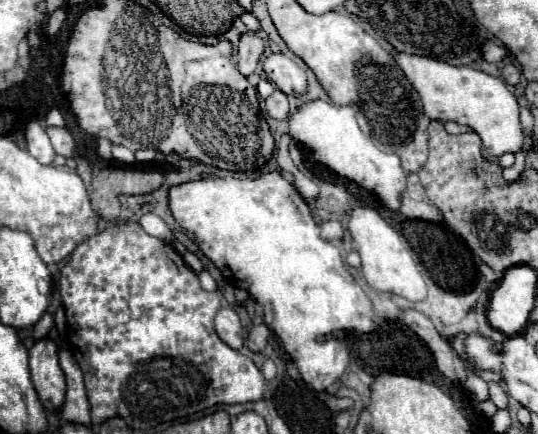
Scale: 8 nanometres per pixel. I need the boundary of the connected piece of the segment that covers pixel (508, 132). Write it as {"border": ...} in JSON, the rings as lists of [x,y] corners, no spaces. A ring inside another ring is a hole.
{"border":[[[402,51],[390,53],[390,57],[398,61],[402,71],[406,73],[406,79],[418,91],[424,113],[430,119],[468,125],[482,137],[484,151],[492,157],[500,157],[508,151],[518,151],[522,147],[522,129],[518,123],[520,105],[500,77],[492,77],[472,67],[454,67],[438,59],[408,55]]]}

